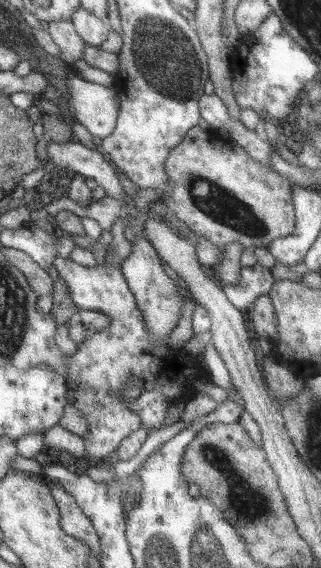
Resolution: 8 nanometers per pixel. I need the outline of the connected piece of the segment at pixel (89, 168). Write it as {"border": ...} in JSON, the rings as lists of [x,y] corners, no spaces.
{"border":[[[81,142],[49,143],[47,154],[51,168],[59,165],[67,171],[75,171],[84,177],[97,181],[107,195],[114,199],[127,201],[131,198],[118,180],[118,170],[106,155],[96,149],[89,149]]]}

